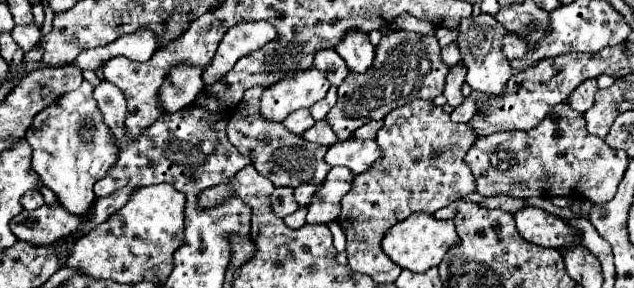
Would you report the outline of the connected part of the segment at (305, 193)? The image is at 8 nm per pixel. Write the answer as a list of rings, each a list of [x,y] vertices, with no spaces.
[[[300,185],[298,189],[294,189],[294,195],[296,195],[298,205],[300,205],[300,207],[308,205],[308,203],[310,203],[310,199],[312,199],[312,195],[314,195],[314,191],[316,191],[316,187],[314,187],[314,185]]]

